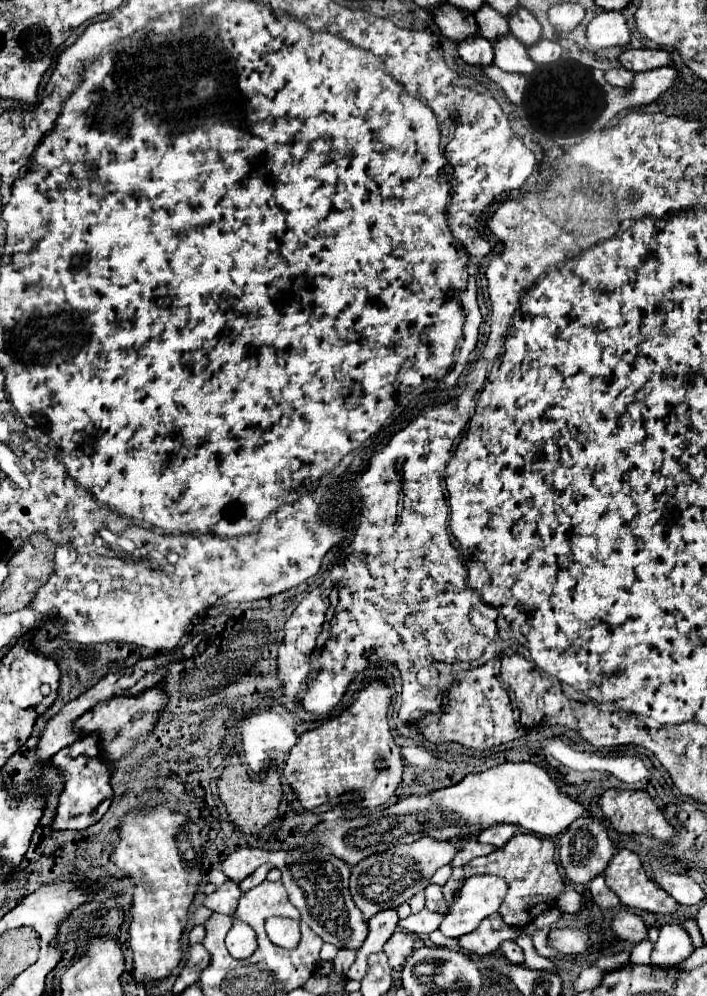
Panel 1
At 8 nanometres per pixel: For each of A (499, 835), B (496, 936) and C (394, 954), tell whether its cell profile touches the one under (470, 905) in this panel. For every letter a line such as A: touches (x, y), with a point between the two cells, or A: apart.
A: apart
B: touches (479, 925)
C: apart

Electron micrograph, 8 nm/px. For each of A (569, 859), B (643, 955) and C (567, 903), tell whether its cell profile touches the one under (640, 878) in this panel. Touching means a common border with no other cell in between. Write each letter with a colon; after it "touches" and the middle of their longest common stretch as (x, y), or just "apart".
A: touches (609, 861)
B: apart
C: apart

